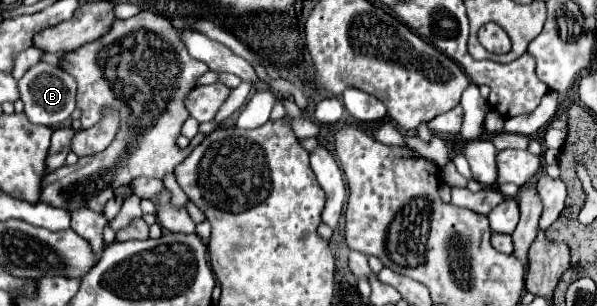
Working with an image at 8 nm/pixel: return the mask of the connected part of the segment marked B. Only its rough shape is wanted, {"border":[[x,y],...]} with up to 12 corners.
{"border":[[38,61],[18,81],[34,125],[58,127],[76,109],[76,79]]}

